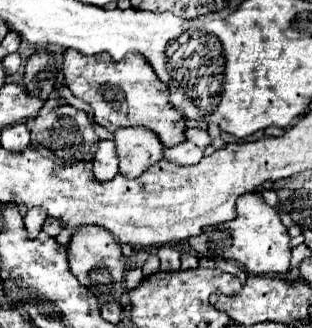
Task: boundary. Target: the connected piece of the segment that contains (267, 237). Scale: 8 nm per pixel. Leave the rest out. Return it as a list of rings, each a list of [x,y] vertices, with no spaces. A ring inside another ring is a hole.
[[[260,192],[242,196],[242,208],[236,208],[236,218],[226,222],[222,230],[204,228],[198,236],[188,240],[190,246],[204,258],[240,262],[250,274],[282,274],[290,270],[290,236],[278,212],[268,206]]]

